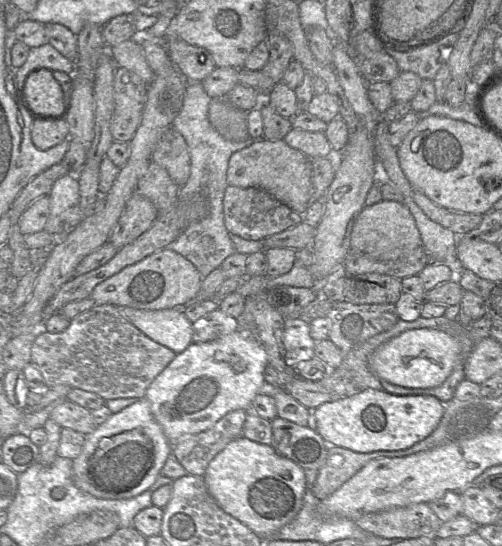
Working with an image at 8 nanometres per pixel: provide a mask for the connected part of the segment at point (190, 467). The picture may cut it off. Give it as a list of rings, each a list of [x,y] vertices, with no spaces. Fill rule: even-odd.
[[[243,409],[231,411],[211,428],[182,436],[174,444],[173,455],[188,474],[204,476],[211,460],[232,440],[242,435],[247,413]]]

